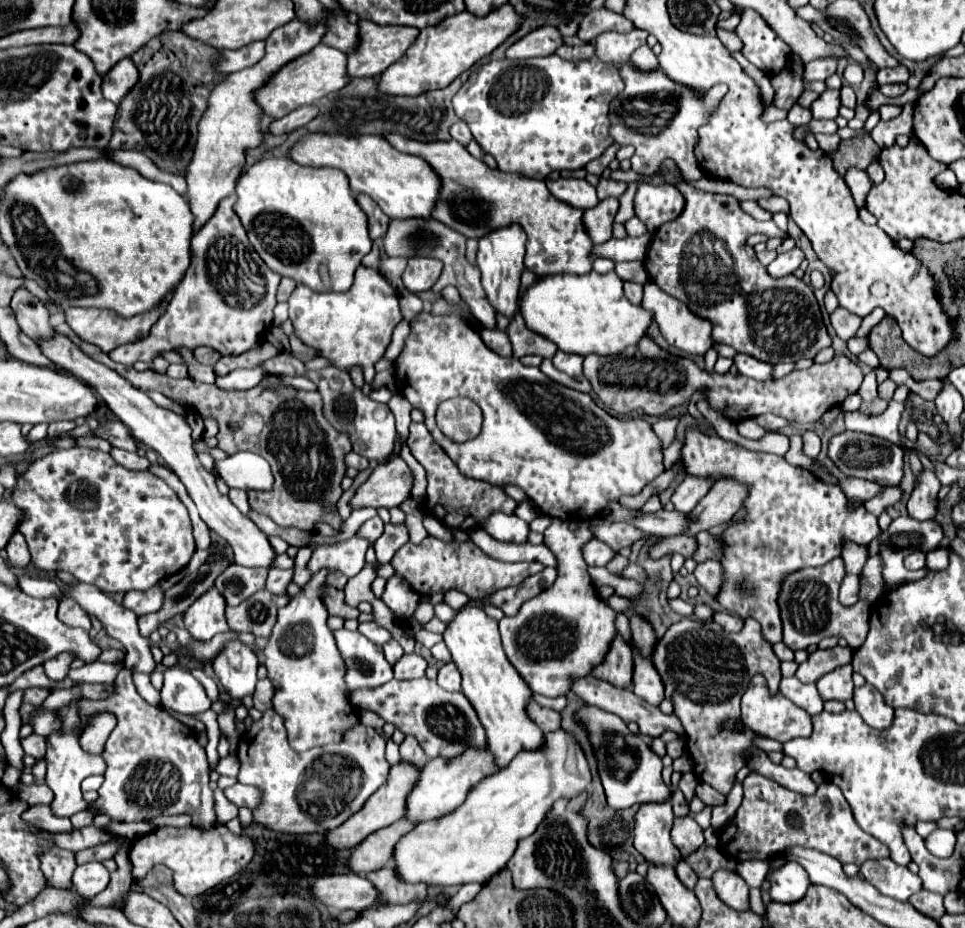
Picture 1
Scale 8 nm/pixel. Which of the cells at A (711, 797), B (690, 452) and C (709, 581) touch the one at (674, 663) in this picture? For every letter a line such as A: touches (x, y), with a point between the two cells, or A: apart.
A: touches (712, 787)
B: touches (761, 628)
C: apart

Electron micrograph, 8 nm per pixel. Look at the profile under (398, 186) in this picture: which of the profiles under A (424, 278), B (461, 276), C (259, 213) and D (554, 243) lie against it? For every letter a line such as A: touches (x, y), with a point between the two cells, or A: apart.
A: apart
B: touches (411, 216)
C: touches (326, 166)
D: touches (426, 162)

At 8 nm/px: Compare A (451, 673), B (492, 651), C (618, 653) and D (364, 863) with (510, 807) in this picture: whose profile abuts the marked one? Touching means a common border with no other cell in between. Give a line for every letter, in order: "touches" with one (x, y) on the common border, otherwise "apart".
A: apart
B: touches (524, 750)
C: apart
D: touches (398, 841)

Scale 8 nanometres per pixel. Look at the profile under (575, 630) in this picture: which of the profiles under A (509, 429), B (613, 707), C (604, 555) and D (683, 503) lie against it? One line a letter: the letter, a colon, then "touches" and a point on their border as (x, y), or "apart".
A: touches (560, 518)
B: touches (577, 677)
C: touches (581, 551)
D: apart

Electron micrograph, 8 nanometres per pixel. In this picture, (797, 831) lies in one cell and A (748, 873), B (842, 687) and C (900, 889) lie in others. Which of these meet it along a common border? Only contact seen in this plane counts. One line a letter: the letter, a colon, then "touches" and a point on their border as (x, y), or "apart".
A: touches (753, 858)
B: apart
C: touches (874, 858)

